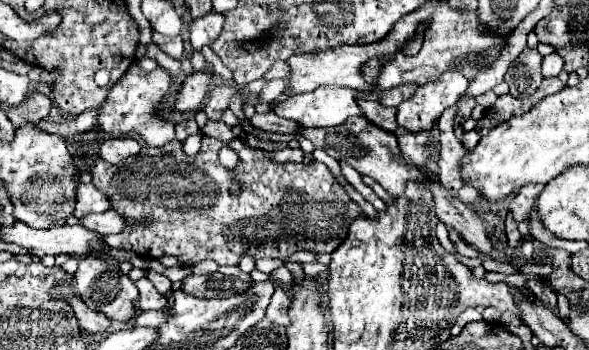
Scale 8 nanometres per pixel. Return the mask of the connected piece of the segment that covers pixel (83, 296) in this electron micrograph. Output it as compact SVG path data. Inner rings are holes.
M84 258L78 264L78 270L74 274L74 288L76 294L80 296L80 300L96 310L102 312L106 318L110 320L118 320L118 322L130 322L136 316L136 306L134 300L138 298L138 290L134 286L134 282L126 276L126 274L118 274L118 278L112 278L112 272L108 270L108 264L96 258Z

